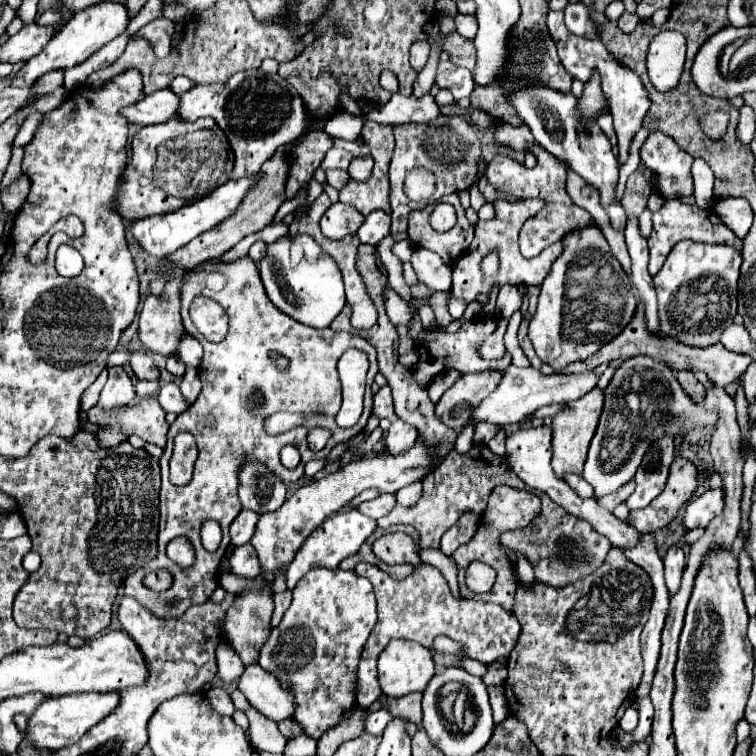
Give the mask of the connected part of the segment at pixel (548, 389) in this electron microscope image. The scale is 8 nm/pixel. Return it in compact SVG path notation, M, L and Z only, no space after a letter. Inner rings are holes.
M510 365L496 391L492 395L488 395L480 407L476 409L474 421L472 425L476 425L478 421L488 421L494 425L512 425L518 423L522 419L526 419L528 415L532 415L536 409L544 407L544 405L552 405L552 403L562 403L562 401L574 401L580 395L588 393L594 385L596 385L598 377L592 371L586 373L570 373L570 375L542 375L538 369L530 367L530 369L520 369Z

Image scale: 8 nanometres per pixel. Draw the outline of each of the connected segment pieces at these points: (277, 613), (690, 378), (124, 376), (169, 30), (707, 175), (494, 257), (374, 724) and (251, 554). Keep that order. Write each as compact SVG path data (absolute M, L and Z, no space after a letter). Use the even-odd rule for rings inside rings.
M284 591L283 593L272 593L274 599L274 615L272 615L272 627L280 625L280 621L291 604L292 592Z
M681 370L677 374L679 383L683 390L698 404L705 398L705 387L697 380L694 374L688 370Z
M120 365L108 367L108 373L110 373L110 377L100 393L98 407L114 409L114 407L132 405L136 401L136 391L134 391L134 385L132 385L128 373L124 371L124 367L120 367Z
M158 17L150 21L148 25L144 25L138 33L130 35L130 39L146 39L148 43L152 43L155 55L158 58L164 58L171 51L171 38L176 28L175 23L166 17Z
M694 159L692 177L694 177L694 199L696 199L696 205L710 209L712 203L714 203L714 197L712 197L714 173L712 173L710 165L704 159Z
M492 249L492 251L482 259L480 269L482 269L482 273L484 273L486 277L494 277L494 275L498 275L500 263L498 263L498 251L496 251L496 249Z
M384 708L369 714L365 721L366 732L381 736L392 717L390 712Z
M244 543L240 547L234 549L232 553L232 573L240 575L240 577L258 577L262 571L260 559L256 555L256 549L250 543Z

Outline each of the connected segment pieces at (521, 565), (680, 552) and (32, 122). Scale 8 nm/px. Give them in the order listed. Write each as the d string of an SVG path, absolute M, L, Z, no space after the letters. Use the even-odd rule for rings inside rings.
M516 553L516 557L518 557L518 581L522 583L522 585L530 585L530 583L534 583L534 569L532 569L532 565L528 563L528 557L526 555L522 555L522 553Z
M672 545L666 553L664 559L664 573L666 573L666 585L670 589L670 595L674 595L678 591L680 585L680 575L686 567L686 555L684 549L680 545Z
M30 115L22 123L22 127L20 127L20 131L18 131L16 139L14 139L14 147L24 147L24 145L28 145L32 141L34 131L36 131L36 125L40 125L40 119L42 119L42 115Z

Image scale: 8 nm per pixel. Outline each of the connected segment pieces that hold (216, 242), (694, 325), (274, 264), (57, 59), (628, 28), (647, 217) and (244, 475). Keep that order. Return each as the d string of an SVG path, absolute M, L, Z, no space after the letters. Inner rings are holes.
M278 147L276 155L272 155L272 159L268 163L264 163L262 181L252 189L252 195L244 197L244 203L240 203L240 211L236 211L236 215L232 219L228 219L226 223L222 223L220 227L214 227L212 231L208 231L204 235L198 235L188 245L184 245L180 251L172 253L172 263L176 263L182 269L194 269L200 261L218 257L218 255L226 253L230 247L234 247L242 237L264 229L276 215L282 201L286 201L286 195L284 195L284 183L286 183L286 173L288 173L286 151L288 151L288 147Z
M680 241L670 251L662 269L654 275L658 295L660 331L690 347L710 347L720 341L724 323L734 323L736 315L736 283L740 275L742 255L734 247L706 245L696 241Z
M310 235L282 237L270 243L266 257L258 263L258 269L270 301L280 311L308 327L326 329L346 305L340 269L336 267L334 259L324 253Z
M102 1L98 5L92 5L92 7L86 7L84 11L74 13L72 19L66 21L66 25L54 35L52 43L48 43L48 47L44 47L44 51L40 51L36 57L26 61L26 65L14 77L14 85L30 85L46 71L70 69L70 67L84 63L90 55L100 51L106 43L122 35L128 25L130 25L128 7L118 1ZM18 79L24 79L24 81L18 81Z
M624 11L622 13L622 17L618 19L618 27L624 31L624 33L632 33L634 31L634 27L638 25L638 15L636 13L628 13L628 11Z
M646 208L638 217L639 227L642 236L646 239L650 236L652 230L652 212Z
M244 463L244 471L240 471L238 495L246 509L262 515L276 511L284 503L286 487L264 465Z

